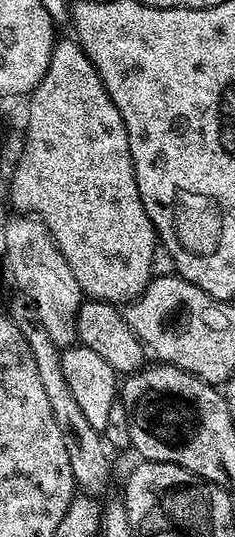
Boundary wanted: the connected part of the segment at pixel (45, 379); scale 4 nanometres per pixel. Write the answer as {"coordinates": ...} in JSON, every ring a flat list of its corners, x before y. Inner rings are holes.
{"coordinates":[[31,328,26,333,26,341,30,344,32,359,36,359,36,371,40,371,40,383,44,386,44,395,48,395,48,403,52,403,52,415,56,415,56,423,60,427,60,435,64,435,64,447,68,447,68,463,72,463,72,475,75,486,83,494,99,495,106,489,110,481,111,450,103,440,103,434,80,411,80,405,72,396,72,389,64,379,62,371,62,354,59,346,48,339,44,330]]}

